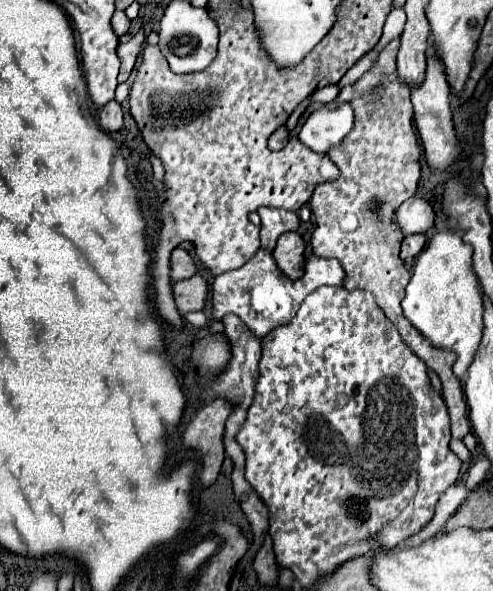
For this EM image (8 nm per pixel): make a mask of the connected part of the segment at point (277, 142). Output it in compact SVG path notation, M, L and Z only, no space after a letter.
M282 124L272 136L270 136L270 140L268 140L268 146L272 148L272 151L278 151L280 148L284 148L286 146L286 142L288 142L288 128L286 128L286 124Z

